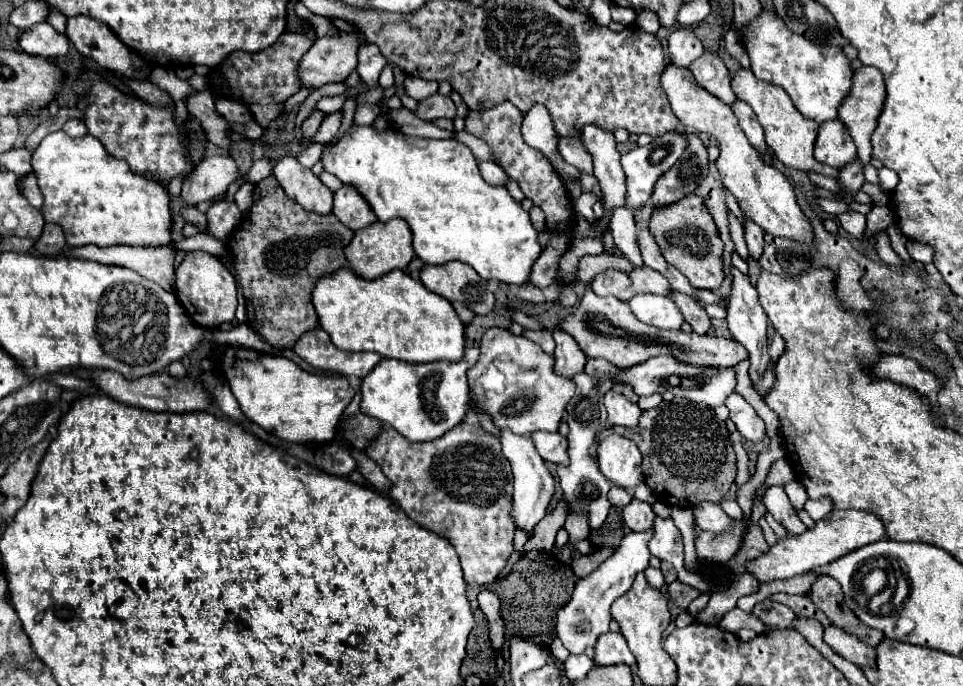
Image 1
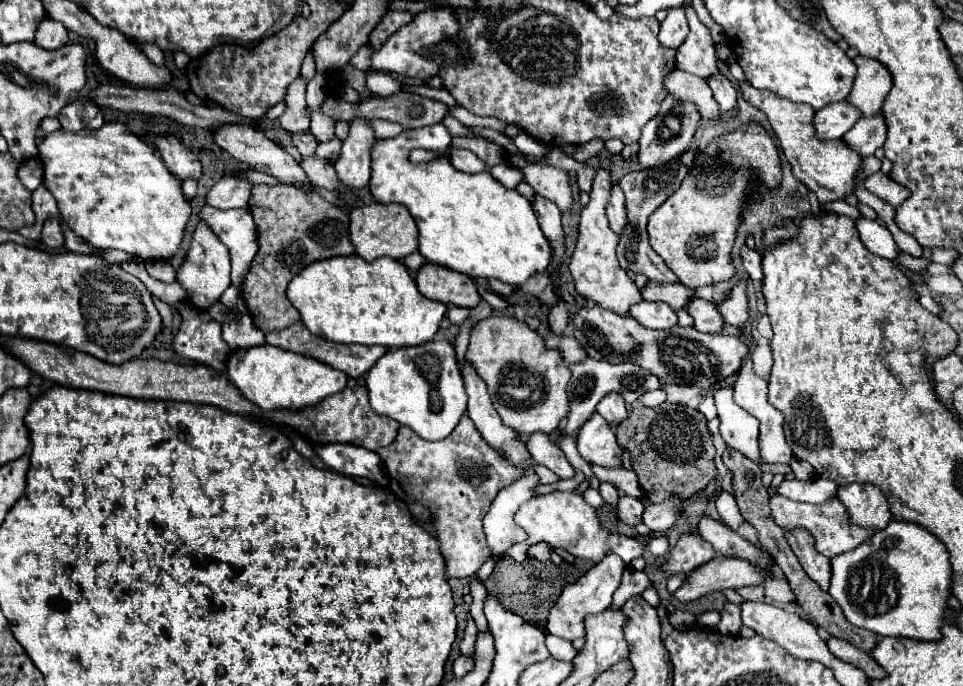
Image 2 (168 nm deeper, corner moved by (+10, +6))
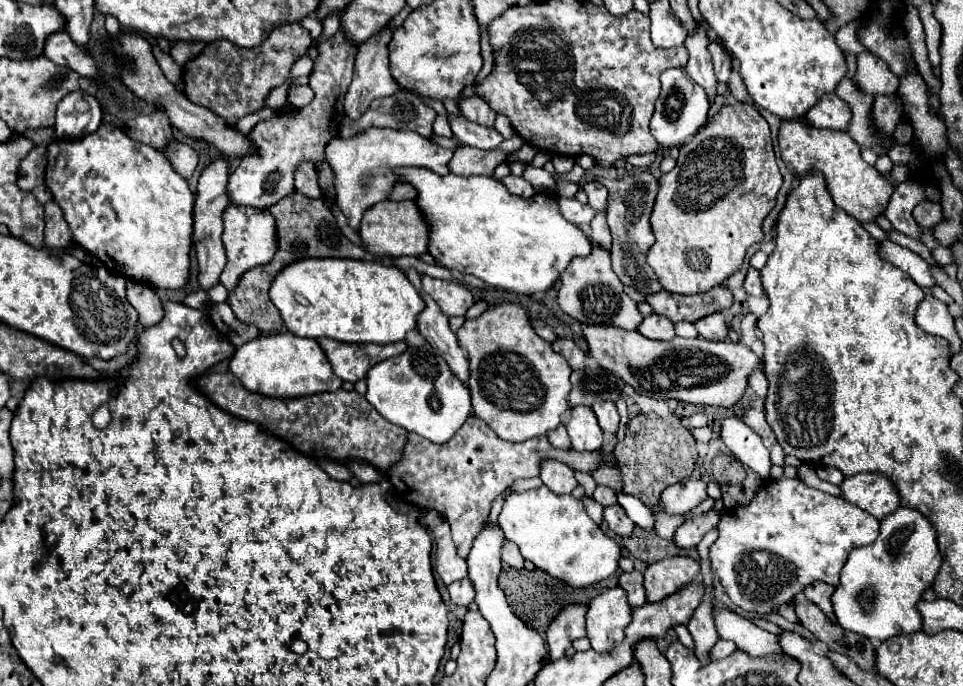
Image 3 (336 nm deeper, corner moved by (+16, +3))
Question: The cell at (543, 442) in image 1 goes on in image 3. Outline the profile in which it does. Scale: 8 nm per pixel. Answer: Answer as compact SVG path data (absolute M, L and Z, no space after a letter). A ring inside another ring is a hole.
M556 459L540 461L540 479L548 489L552 489L558 495L572 493L572 489L578 485L574 479L574 471Z

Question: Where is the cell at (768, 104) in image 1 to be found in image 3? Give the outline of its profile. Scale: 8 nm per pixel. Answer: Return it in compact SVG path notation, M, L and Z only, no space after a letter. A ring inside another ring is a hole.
M784 119L778 127L778 147L782 161L794 169L796 177L804 177L810 171L824 173L822 177L834 203L854 219L872 221L878 213L886 209L894 189L874 167L870 167L862 159L860 145L856 145L856 141L848 133L832 129L812 129L802 121Z

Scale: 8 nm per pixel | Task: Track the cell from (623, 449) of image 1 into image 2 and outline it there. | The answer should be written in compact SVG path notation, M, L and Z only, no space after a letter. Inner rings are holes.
M594 412L578 430L576 446L580 456L588 464L598 464L606 468L616 468L622 464L620 446L616 442L614 430L606 424L606 420Z

